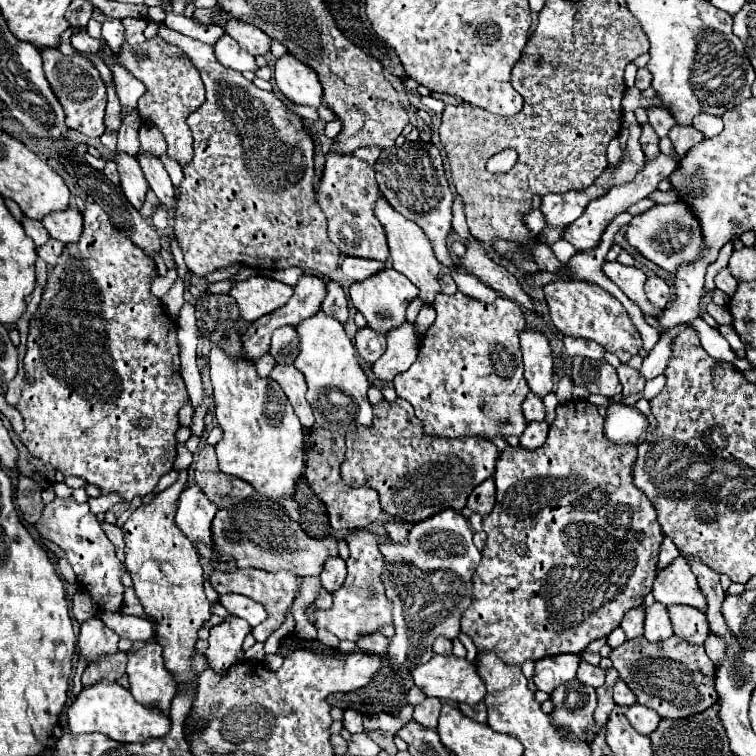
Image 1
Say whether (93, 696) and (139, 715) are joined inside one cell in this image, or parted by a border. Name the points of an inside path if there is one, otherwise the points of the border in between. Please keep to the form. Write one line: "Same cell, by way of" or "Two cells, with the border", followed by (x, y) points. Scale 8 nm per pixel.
Same cell, by way of (116, 710)

